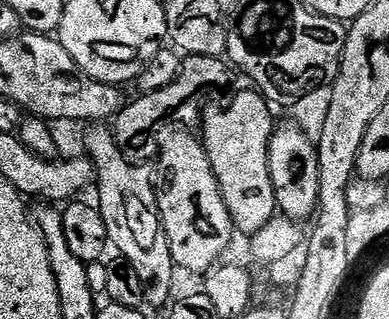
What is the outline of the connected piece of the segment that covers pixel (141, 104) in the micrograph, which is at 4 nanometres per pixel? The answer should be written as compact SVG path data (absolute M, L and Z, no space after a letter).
M189 56L181 64L178 79L170 83L170 87L162 87L162 91L154 91L137 96L137 101L129 100L124 110L114 118L114 136L116 145L124 152L125 157L133 163L148 163L148 160L155 158L158 153L157 146L148 142L148 133L155 127L156 123L171 115L175 109L188 105L203 89L224 89L232 81L234 69L227 60L219 57L194 57Z

